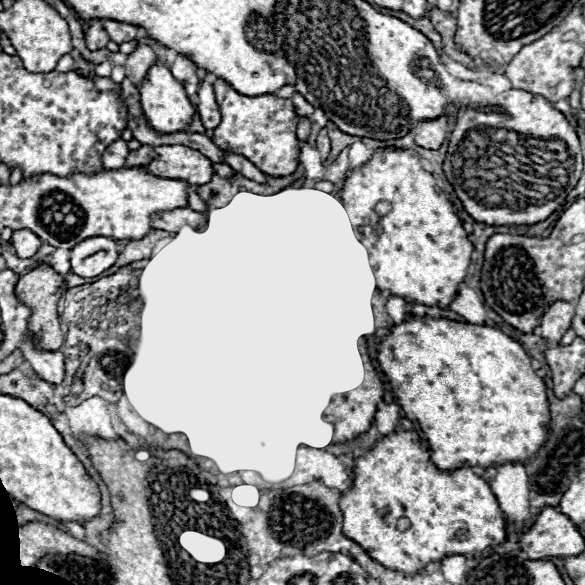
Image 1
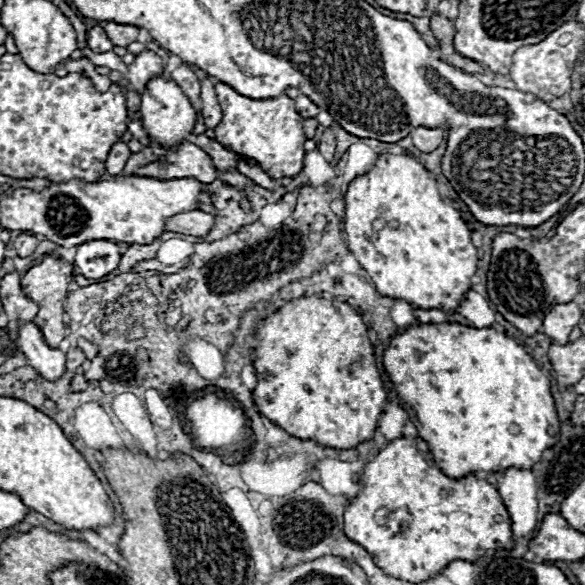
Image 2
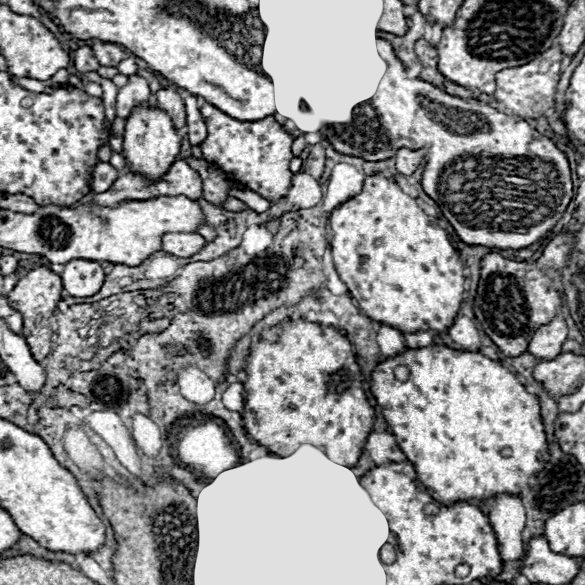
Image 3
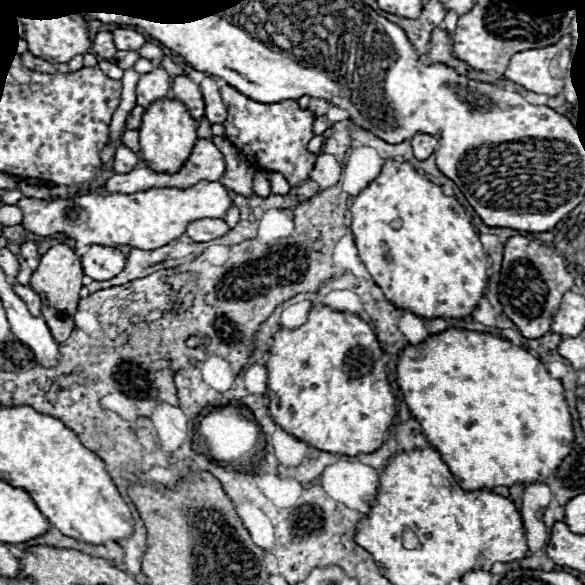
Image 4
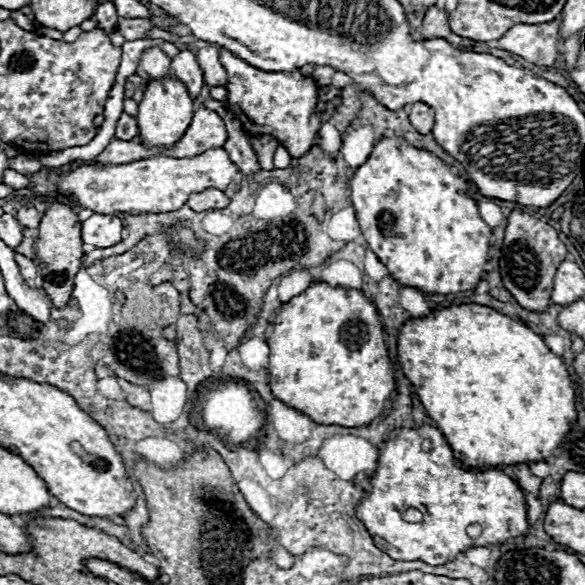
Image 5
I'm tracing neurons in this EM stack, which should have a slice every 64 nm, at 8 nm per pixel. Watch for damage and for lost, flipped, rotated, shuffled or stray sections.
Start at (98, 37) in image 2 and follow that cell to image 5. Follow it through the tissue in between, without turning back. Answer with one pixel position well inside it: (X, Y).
(106, 15)

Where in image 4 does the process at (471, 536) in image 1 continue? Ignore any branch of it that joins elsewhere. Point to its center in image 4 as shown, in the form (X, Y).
(416, 489)

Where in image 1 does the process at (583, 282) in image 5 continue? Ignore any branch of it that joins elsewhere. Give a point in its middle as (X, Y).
(556, 323)

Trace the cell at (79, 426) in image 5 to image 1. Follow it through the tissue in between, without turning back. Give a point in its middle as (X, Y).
(24, 453)

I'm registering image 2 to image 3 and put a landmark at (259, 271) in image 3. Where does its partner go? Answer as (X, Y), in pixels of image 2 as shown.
(276, 253)

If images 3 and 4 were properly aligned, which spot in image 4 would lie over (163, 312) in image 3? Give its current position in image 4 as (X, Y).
(181, 294)

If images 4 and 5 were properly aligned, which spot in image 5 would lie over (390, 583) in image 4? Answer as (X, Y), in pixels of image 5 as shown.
(382, 553)

